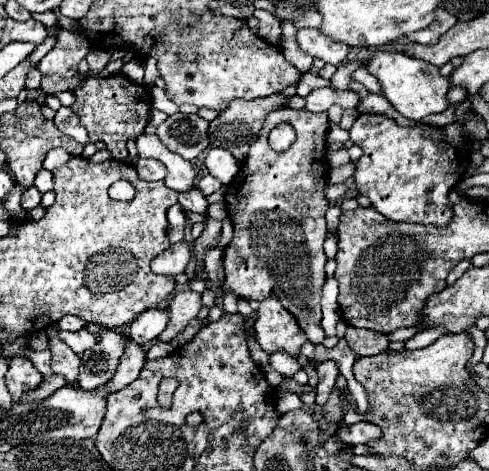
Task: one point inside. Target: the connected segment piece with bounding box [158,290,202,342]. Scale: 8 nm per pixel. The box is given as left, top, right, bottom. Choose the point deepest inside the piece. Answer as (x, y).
(184, 306)

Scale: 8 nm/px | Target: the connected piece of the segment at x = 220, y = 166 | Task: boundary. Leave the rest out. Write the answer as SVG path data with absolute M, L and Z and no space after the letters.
M212 148L204 160L208 172L218 178L222 184L230 184L234 180L234 176L238 176L240 172L240 164L234 160L234 156L230 152L226 152L224 148Z

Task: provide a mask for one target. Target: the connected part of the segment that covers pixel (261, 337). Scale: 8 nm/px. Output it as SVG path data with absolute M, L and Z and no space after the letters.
M270 296L262 300L258 308L256 340L268 354L284 350L286 354L296 358L308 338L296 324L294 316L282 308L278 298Z

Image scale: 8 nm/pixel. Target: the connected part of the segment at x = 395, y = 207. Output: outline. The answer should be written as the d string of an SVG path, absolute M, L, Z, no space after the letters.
M470 100L456 108L456 124L444 128L402 128L394 120L378 114L362 114L350 130L350 138L364 154L356 162L354 182L360 194L372 200L372 206L394 222L414 222L446 226L454 212L448 192L464 178L470 164L470 144L462 132L464 114L470 112Z

